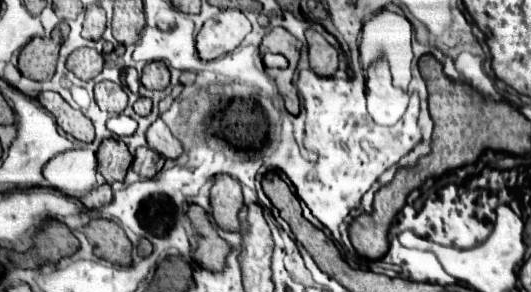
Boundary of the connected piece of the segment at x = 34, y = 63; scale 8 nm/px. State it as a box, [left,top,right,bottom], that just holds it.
[18,38,58,80]

